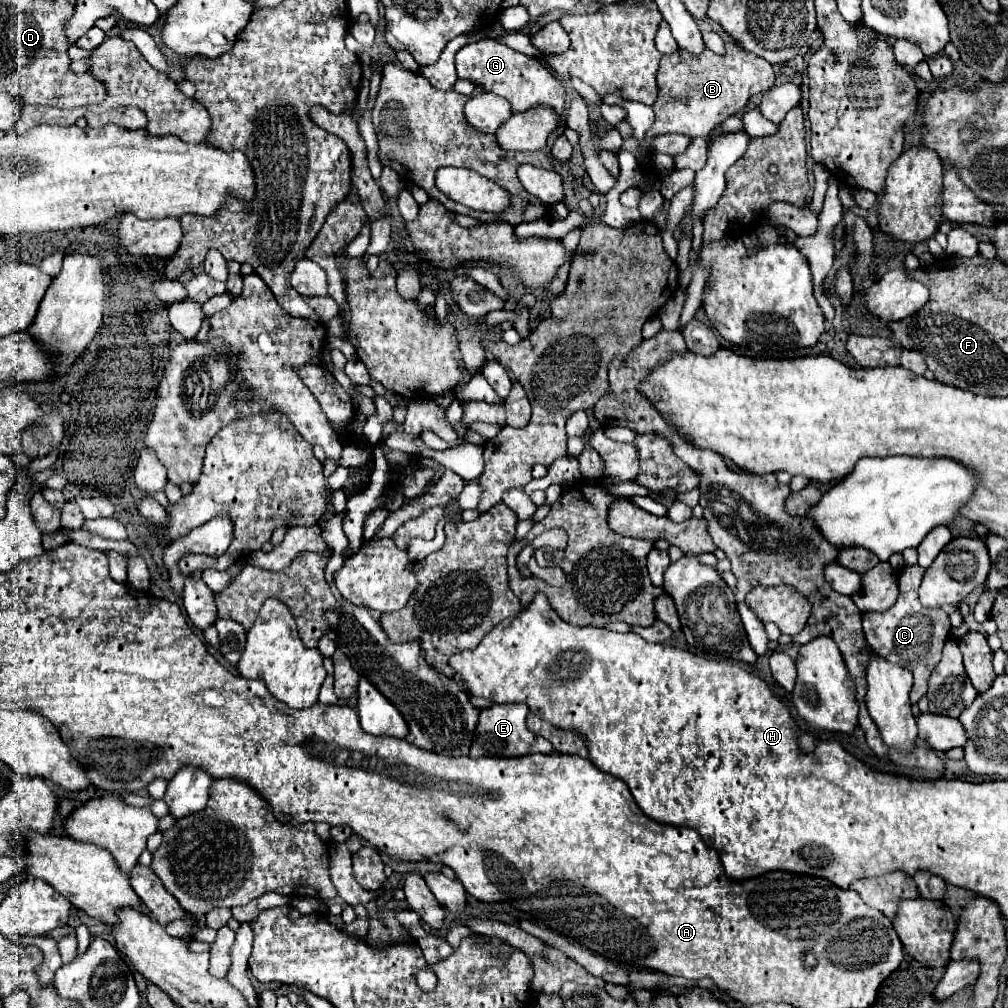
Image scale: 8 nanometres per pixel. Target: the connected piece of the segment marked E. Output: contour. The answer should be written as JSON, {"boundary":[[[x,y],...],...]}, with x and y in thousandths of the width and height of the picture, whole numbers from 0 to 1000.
{"boundary":[[[500,697],[500,699],[488,699],[484,703],[478,703],[476,717],[472,721],[472,731],[466,741],[466,751],[518,751],[526,747],[548,747],[550,741],[546,735],[542,735],[536,729],[530,729],[522,721],[522,709],[524,699],[520,697]]]}

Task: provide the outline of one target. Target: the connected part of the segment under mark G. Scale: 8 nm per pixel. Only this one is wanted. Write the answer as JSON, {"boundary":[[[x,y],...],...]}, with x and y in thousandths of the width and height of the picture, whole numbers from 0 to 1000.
{"boundary":[[[480,39],[458,47],[452,53],[452,72],[454,78],[464,78],[472,84],[482,86],[482,90],[488,90],[504,98],[508,102],[510,112],[522,110],[532,104],[548,104],[554,112],[558,112],[560,108],[562,100],[560,84],[546,72],[546,68],[540,66],[536,59],[510,51],[492,39]]]}

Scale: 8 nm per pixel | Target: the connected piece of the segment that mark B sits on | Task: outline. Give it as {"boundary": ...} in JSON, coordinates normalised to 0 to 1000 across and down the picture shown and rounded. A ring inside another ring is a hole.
{"boundary":[[[722,41],[720,53],[712,55],[698,49],[694,57],[687,57],[687,53],[673,49],[667,55],[657,55],[653,68],[653,98],[647,104],[651,112],[649,124],[643,128],[639,136],[641,156],[649,156],[647,138],[661,132],[679,132],[683,136],[698,136],[702,134],[714,120],[718,120],[726,112],[738,112],[742,100],[748,94],[754,94],[768,86],[768,68],[762,61],[750,57],[734,49],[732,43]]]}

